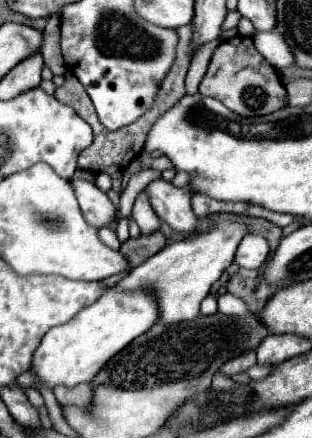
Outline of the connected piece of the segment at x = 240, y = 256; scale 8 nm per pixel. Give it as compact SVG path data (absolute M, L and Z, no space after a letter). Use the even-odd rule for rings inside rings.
M248 233L238 249L236 249L236 263L238 267L244 267L244 269L258 269L266 259L268 259L268 241L262 237L262 235L254 235L254 233Z

